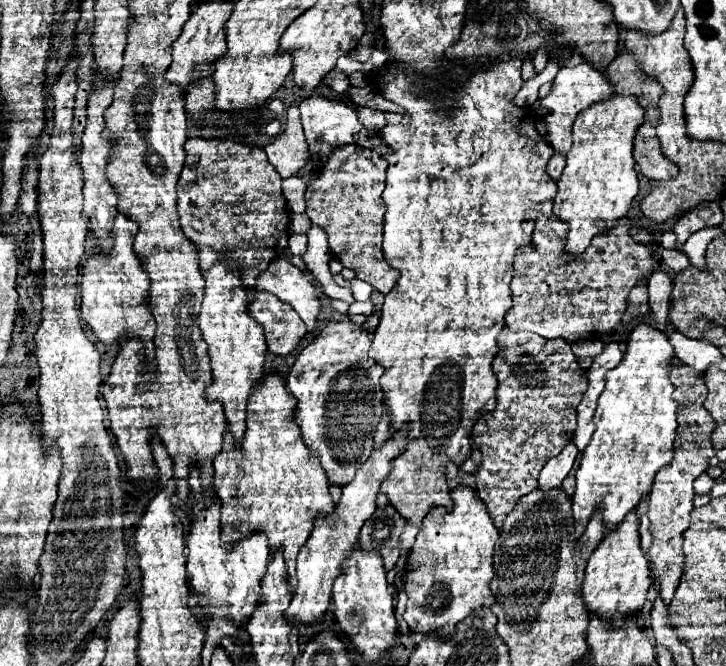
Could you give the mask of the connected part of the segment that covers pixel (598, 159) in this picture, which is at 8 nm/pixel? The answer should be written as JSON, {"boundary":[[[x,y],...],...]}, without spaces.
{"boundary":[[[612,95],[606,101],[598,101],[592,107],[580,111],[580,115],[574,121],[572,127],[572,139],[574,145],[566,155],[566,167],[562,171],[562,177],[558,179],[558,193],[554,199],[554,213],[570,225],[568,231],[568,243],[566,251],[570,255],[584,253],[584,249],[590,245],[592,237],[602,233],[606,227],[614,227],[618,219],[626,217],[632,199],[638,193],[638,175],[636,175],[636,159],[634,159],[634,137],[640,129],[640,123],[644,121],[644,109],[636,99]]]}

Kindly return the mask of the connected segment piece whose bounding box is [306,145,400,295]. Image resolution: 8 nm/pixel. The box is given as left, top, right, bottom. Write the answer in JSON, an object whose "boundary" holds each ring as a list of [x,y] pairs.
{"boundary":[[[340,145],[332,149],[326,161],[306,189],[306,215],[328,235],[332,253],[346,269],[352,269],[358,279],[388,295],[398,281],[398,271],[388,265],[382,255],[382,221],[384,203],[382,191],[386,181],[386,159],[372,149],[358,145]]]}

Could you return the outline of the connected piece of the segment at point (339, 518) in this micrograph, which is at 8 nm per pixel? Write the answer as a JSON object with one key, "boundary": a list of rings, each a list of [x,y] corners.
{"boundary":[[[392,431],[392,437],[386,439],[380,447],[376,447],[372,455],[364,461],[364,465],[360,465],[360,471],[356,471],[356,479],[352,479],[352,483],[346,483],[342,487],[342,497],[334,507],[334,511],[316,517],[314,529],[298,553],[296,561],[298,583],[296,583],[296,593],[292,595],[292,601],[286,611],[288,619],[296,619],[300,623],[312,623],[324,615],[332,597],[332,583],[336,575],[342,573],[342,561],[350,551],[352,543],[356,543],[364,521],[372,517],[372,513],[376,511],[376,495],[380,491],[380,483],[390,473],[392,459],[396,459],[400,451],[404,451],[404,431]]]}

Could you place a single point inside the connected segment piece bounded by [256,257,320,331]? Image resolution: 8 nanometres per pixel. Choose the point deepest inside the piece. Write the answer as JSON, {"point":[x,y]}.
{"point":[288,283]}

